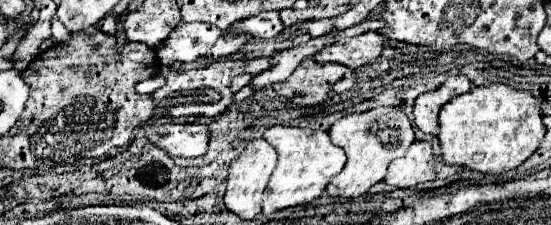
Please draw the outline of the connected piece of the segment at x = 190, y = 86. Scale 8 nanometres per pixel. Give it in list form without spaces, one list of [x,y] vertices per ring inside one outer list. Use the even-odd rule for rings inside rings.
[[[265,56],[255,58],[255,60],[245,60],[245,64],[217,60],[217,62],[211,62],[207,68],[187,70],[187,72],[177,72],[173,68],[163,66],[161,74],[167,78],[167,84],[153,94],[153,100],[157,104],[157,110],[165,116],[173,116],[173,118],[179,118],[179,116],[217,116],[217,114],[225,112],[225,108],[235,100],[235,94],[229,88],[231,80],[243,72],[257,76],[259,72],[273,66],[271,60],[273,58],[265,58]]]

